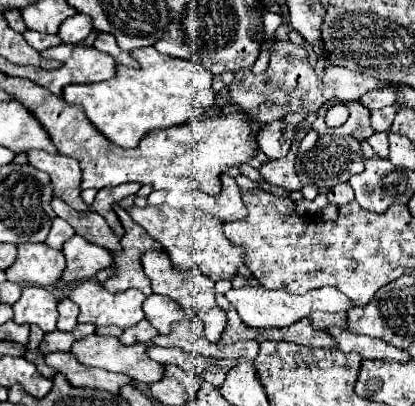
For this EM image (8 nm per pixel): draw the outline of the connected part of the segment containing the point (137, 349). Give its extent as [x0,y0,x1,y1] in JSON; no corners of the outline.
[71,334,163,384]

